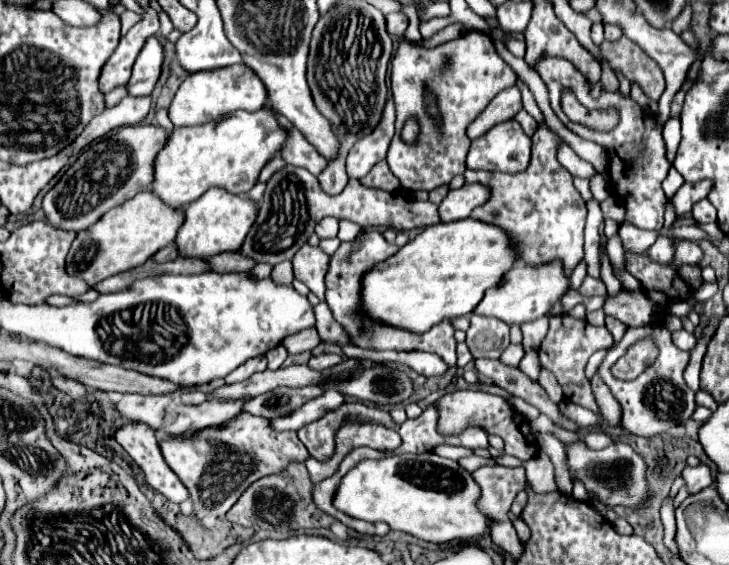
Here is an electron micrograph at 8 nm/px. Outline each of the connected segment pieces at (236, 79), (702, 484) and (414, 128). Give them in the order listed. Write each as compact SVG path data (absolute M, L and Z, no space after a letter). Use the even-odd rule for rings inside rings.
M228 66L218 70L202 70L190 74L178 88L170 108L168 118L176 128L180 126L202 126L220 116L226 116L236 110L256 112L266 104L266 88L260 78L248 66Z
M700 464L696 468L686 466L682 472L682 478L686 482L686 490L688 494L698 494L700 490L708 488L712 484L712 476L710 476L710 468L706 464Z
M410 116L402 128L402 140L406 144L416 144L418 138L420 138L420 124L418 124L416 116Z

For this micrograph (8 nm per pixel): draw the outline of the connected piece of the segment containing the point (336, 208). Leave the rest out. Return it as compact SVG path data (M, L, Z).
M286 164L266 182L266 192L258 218L252 224L240 252L252 256L256 262L268 262L268 264L290 260L300 250L300 246L308 242L316 222L320 222L324 216L346 218L362 228L388 226L398 232L422 228L424 224L432 226L440 222L438 206L430 200L422 202L404 192L386 192L382 188L370 188L364 186L360 180L350 180L340 196L330 196L320 188L318 178L312 172L304 172L304 168L300 166Z

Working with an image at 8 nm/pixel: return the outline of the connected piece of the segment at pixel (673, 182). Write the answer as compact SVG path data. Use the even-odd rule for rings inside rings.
M670 168L666 180L662 182L662 190L664 190L664 194L666 194L668 198L672 198L682 184L684 184L684 178L680 176L680 172L676 172L676 168Z

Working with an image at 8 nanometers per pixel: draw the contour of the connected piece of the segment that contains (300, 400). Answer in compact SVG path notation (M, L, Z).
M304 386L304 388L276 388L266 394L260 394L248 404L246 412L254 416L264 416L264 418L282 418L298 408L302 408L306 402L318 398L324 394L324 388L320 386Z

